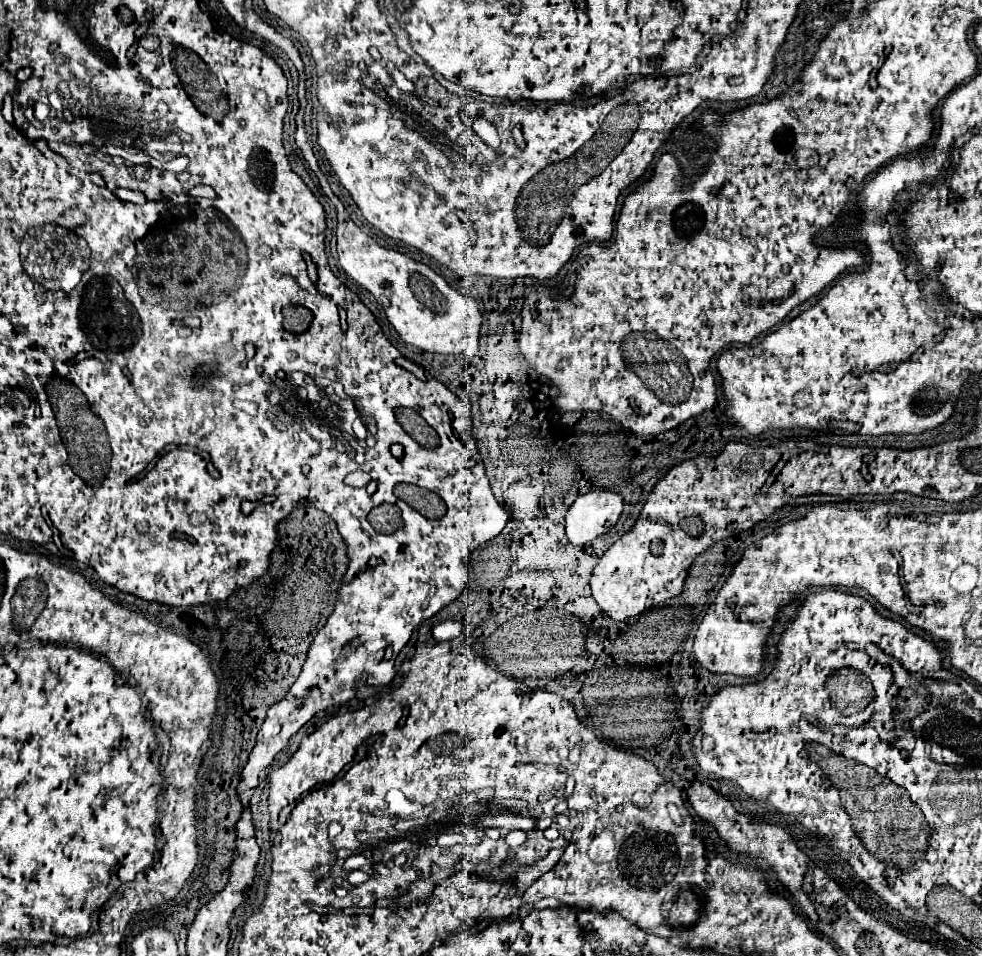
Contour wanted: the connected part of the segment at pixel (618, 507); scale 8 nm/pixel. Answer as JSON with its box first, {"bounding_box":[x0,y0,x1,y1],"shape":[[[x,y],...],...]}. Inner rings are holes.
{"bounding_box":[567,489,623,545],"shape":[[[595,489],[579,495],[567,511],[567,539],[573,545],[587,545],[607,533],[623,511],[623,497],[609,489]]]}

